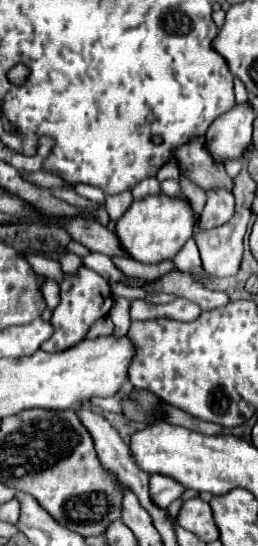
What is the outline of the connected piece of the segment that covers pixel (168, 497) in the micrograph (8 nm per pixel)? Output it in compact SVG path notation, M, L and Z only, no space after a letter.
M154 473L150 477L150 497L158 507L166 509L174 499L180 499L182 493L182 485L178 485L178 481L172 481L172 477L160 477L160 473Z

